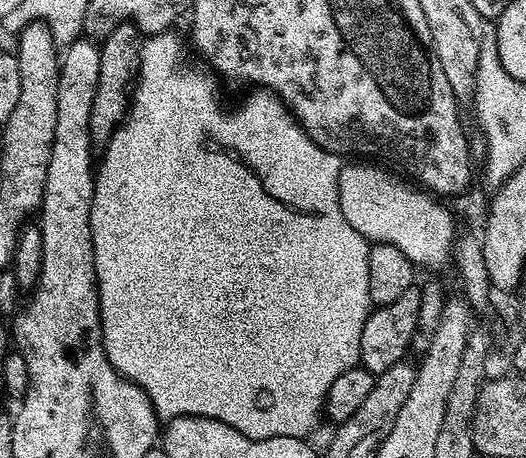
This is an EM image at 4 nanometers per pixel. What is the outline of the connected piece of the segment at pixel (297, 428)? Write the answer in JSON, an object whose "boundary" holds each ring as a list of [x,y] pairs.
{"boundary":[[[164,29],[142,40],[139,49],[139,74],[129,95],[127,117],[116,126],[115,132],[107,140],[105,144],[107,152],[104,153],[103,160],[100,163],[98,160],[97,170],[95,171],[95,192],[91,202],[91,236],[93,237],[93,257],[95,258],[95,285],[99,289],[99,316],[101,317],[101,329],[103,330],[103,348],[115,372],[120,377],[136,383],[147,394],[149,401],[155,406],[155,413],[160,420],[176,419],[178,415],[204,415],[210,419],[220,419],[229,425],[233,425],[233,429],[245,433],[251,439],[268,439],[269,437],[285,437],[286,435],[310,436],[309,433],[314,429],[315,422],[318,421],[319,417],[321,419],[324,414],[327,390],[333,381],[336,381],[337,377],[341,377],[346,371],[352,370],[359,363],[361,333],[365,329],[367,316],[373,310],[373,304],[369,297],[369,265],[367,264],[369,243],[361,233],[357,233],[352,225],[349,225],[342,215],[341,205],[338,201],[340,156],[316,145],[304,133],[302,127],[295,122],[295,116],[288,111],[287,106],[283,104],[283,100],[272,91],[255,89],[252,90],[252,95],[244,97],[243,104],[240,107],[235,107],[232,111],[223,107],[222,101],[218,99],[219,87],[215,84],[216,76],[202,66],[199,66],[200,68],[190,67],[179,56],[183,51],[183,43],[173,32],[174,30]]]}

